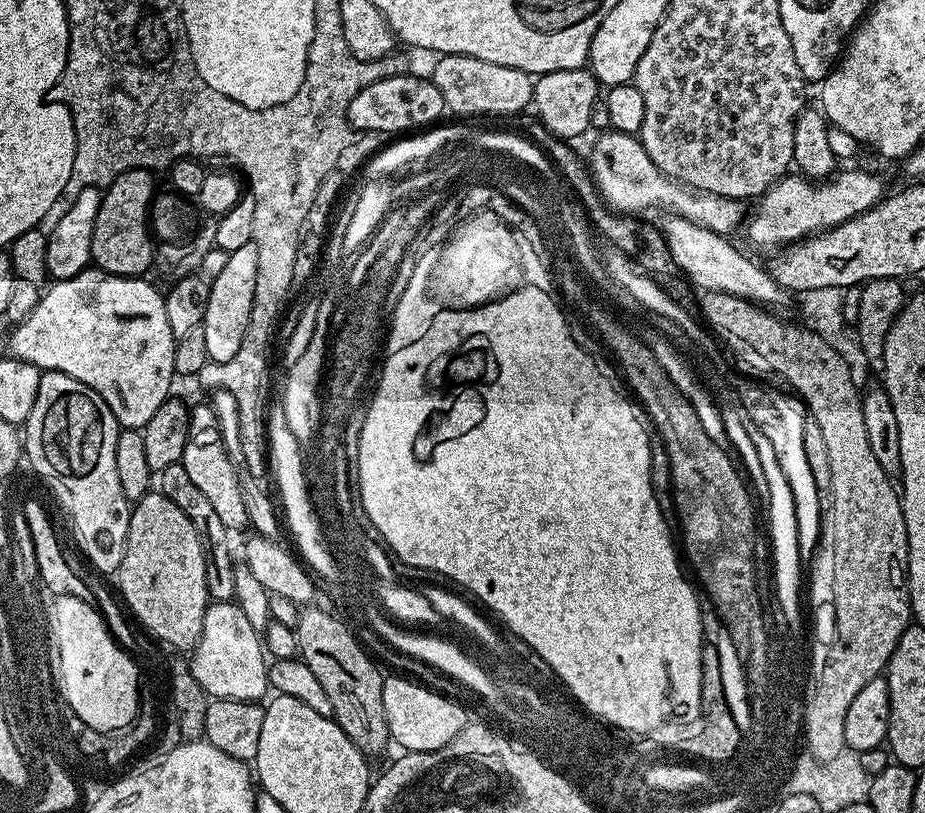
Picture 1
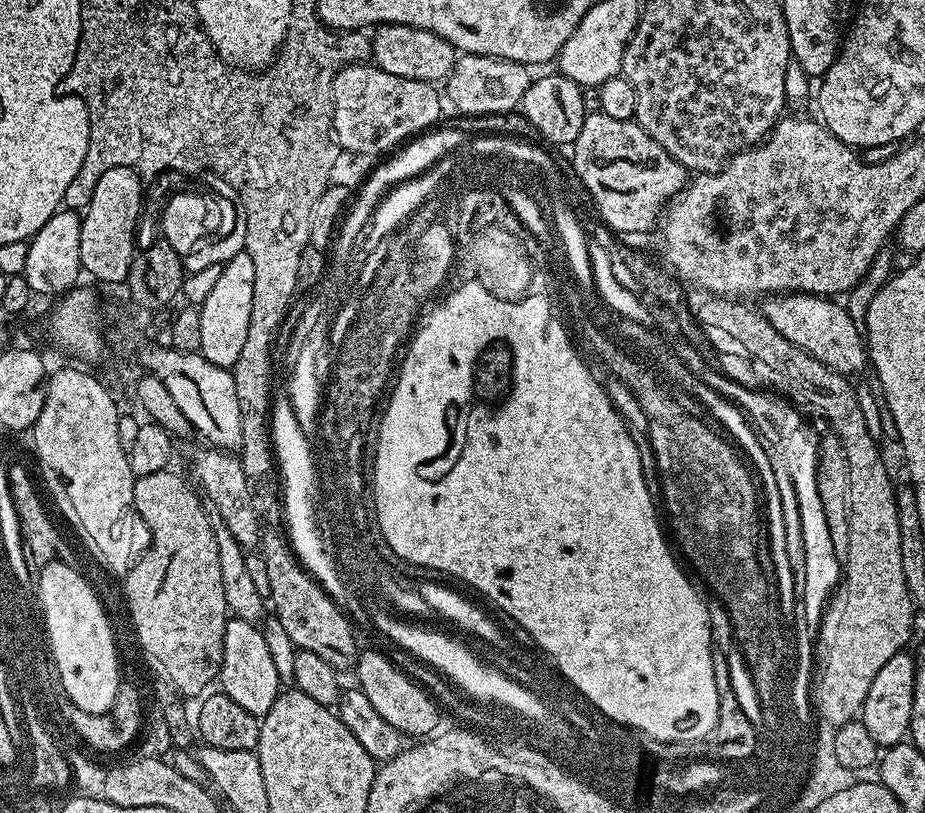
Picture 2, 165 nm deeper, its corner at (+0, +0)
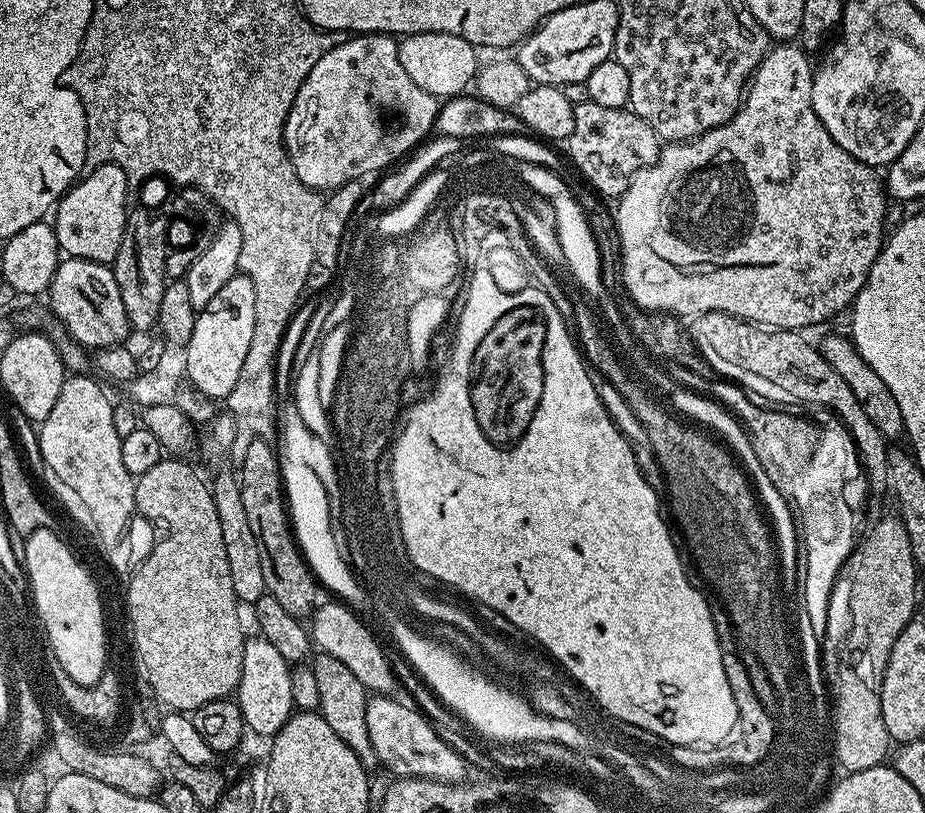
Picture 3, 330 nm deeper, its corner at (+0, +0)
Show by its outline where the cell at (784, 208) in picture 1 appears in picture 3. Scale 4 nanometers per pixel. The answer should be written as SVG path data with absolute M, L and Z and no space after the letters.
M780 42L775 46L769 47L768 52L762 58L762 62L757 66L755 72L750 77L750 83L747 85L744 98L740 102L739 110L734 113L731 120L727 120L722 126L711 128L709 132L704 132L700 136L694 137L692 140L682 140L679 142L669 143L667 146L661 147L660 157L651 164L649 168L638 170L632 176L632 181L628 184L627 190L618 197L616 210L614 209L615 224L617 234L620 237L619 259L622 261L622 285L624 291L633 299L640 300L645 306L650 306L653 314L667 314L677 318L695 318L702 314L710 314L711 312L721 312L722 314L730 314L737 316L740 320L747 320L749 324L763 326L769 330L805 330L804 328L812 328L815 324L820 324L823 320L828 320L831 316L836 316L840 311L847 309L855 300L856 295L862 290L862 286L866 282L866 278L870 274L870 270L874 266L874 262L878 258L880 249L883 248L886 239L886 228L884 232L884 215L888 212L889 197L886 195L885 185L882 183L875 171L869 168L867 164L858 162L858 158L854 158L850 154L846 154L846 150L842 150L842 146L838 146L838 142L834 142L834 138L830 138L830 134L826 130L826 126L822 126L822 122L818 118L818 114L814 114L814 106L812 105L812 78L814 75L814 64L808 61L809 53L805 51L799 43L796 42Z

